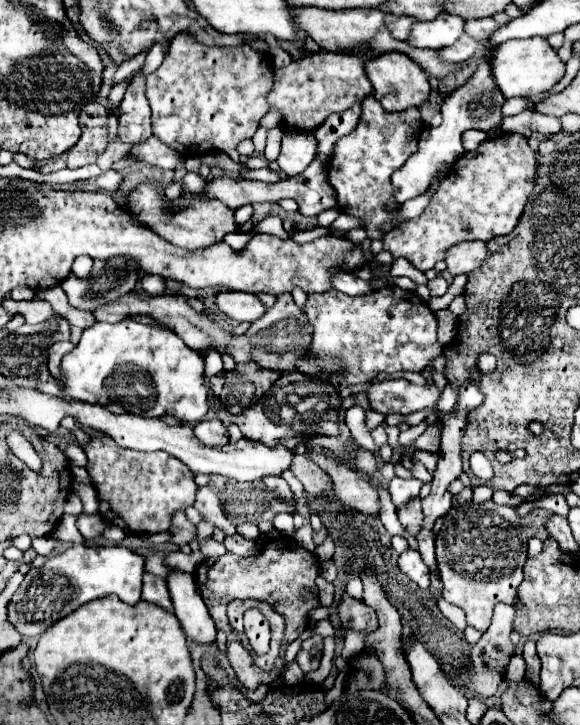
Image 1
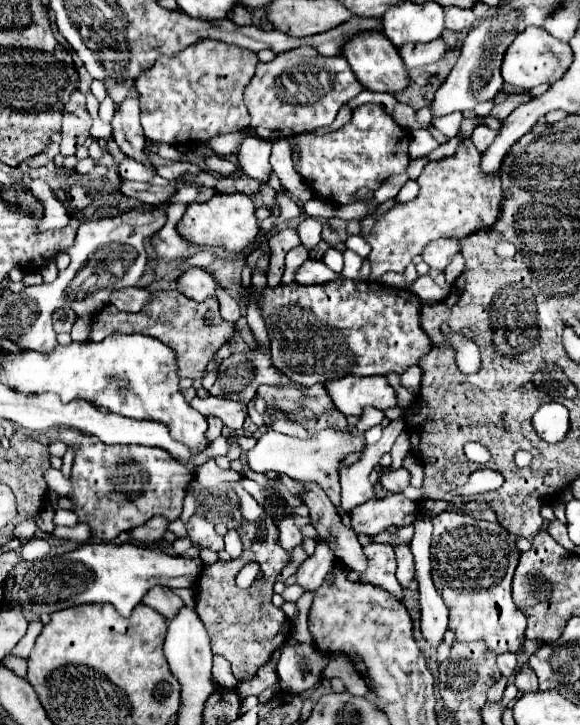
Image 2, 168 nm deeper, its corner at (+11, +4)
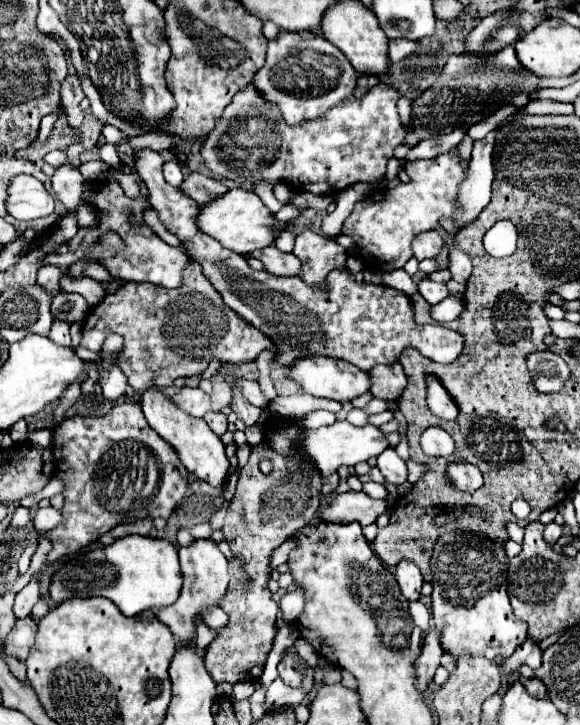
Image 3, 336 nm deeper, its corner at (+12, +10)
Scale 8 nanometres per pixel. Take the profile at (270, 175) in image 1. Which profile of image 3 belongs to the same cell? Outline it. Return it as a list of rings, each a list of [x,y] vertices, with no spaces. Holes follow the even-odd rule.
[[[188,170],[184,176],[184,182],[180,184],[180,190],[202,206],[210,202],[212,198],[225,194],[228,188],[219,180]]]

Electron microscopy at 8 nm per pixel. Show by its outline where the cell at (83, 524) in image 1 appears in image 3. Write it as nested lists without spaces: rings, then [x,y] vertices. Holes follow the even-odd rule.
[[[48,506],[48,508],[38,508],[36,510],[36,516],[34,516],[34,526],[38,532],[44,532],[44,530],[52,530],[60,524],[62,520],[62,512]]]

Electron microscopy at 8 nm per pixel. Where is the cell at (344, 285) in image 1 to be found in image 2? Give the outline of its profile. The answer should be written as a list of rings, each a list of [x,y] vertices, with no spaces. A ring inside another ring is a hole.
[[[305,260],[301,264],[301,268],[295,270],[295,280],[297,284],[323,284],[327,280],[333,280],[337,278],[337,274],[333,270],[329,270],[321,260]]]

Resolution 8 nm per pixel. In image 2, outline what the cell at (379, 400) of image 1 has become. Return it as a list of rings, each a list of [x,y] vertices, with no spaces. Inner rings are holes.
[[[343,376],[337,380],[327,380],[323,386],[333,406],[347,416],[359,416],[365,406],[375,406],[379,410],[397,406],[395,390],[389,386],[385,376]]]

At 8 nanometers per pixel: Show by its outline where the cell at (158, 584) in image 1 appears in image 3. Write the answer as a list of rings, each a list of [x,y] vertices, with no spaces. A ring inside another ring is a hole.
[[[196,538],[190,546],[181,547],[178,550],[181,570],[184,573],[184,586],[180,592],[180,598],[166,608],[154,610],[156,618],[164,622],[172,634],[178,638],[178,642],[188,642],[194,636],[194,616],[202,616],[202,610],[220,602],[228,588],[228,560],[218,550],[218,544],[210,538]]]

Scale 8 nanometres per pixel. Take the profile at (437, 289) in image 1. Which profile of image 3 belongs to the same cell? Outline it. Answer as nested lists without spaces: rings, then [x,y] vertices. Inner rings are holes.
[[[422,278],[418,282],[418,292],[422,294],[422,298],[428,302],[428,304],[438,304],[442,302],[450,292],[446,288],[446,284],[438,284],[438,282],[432,282],[430,278]]]

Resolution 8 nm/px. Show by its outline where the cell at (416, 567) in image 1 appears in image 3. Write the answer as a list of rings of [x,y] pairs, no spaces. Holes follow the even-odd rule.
[[[404,560],[404,562],[398,562],[396,564],[396,572],[394,572],[398,584],[400,584],[400,590],[402,594],[408,598],[408,600],[418,600],[420,598],[420,588],[422,588],[422,574],[418,570],[416,564]]]

